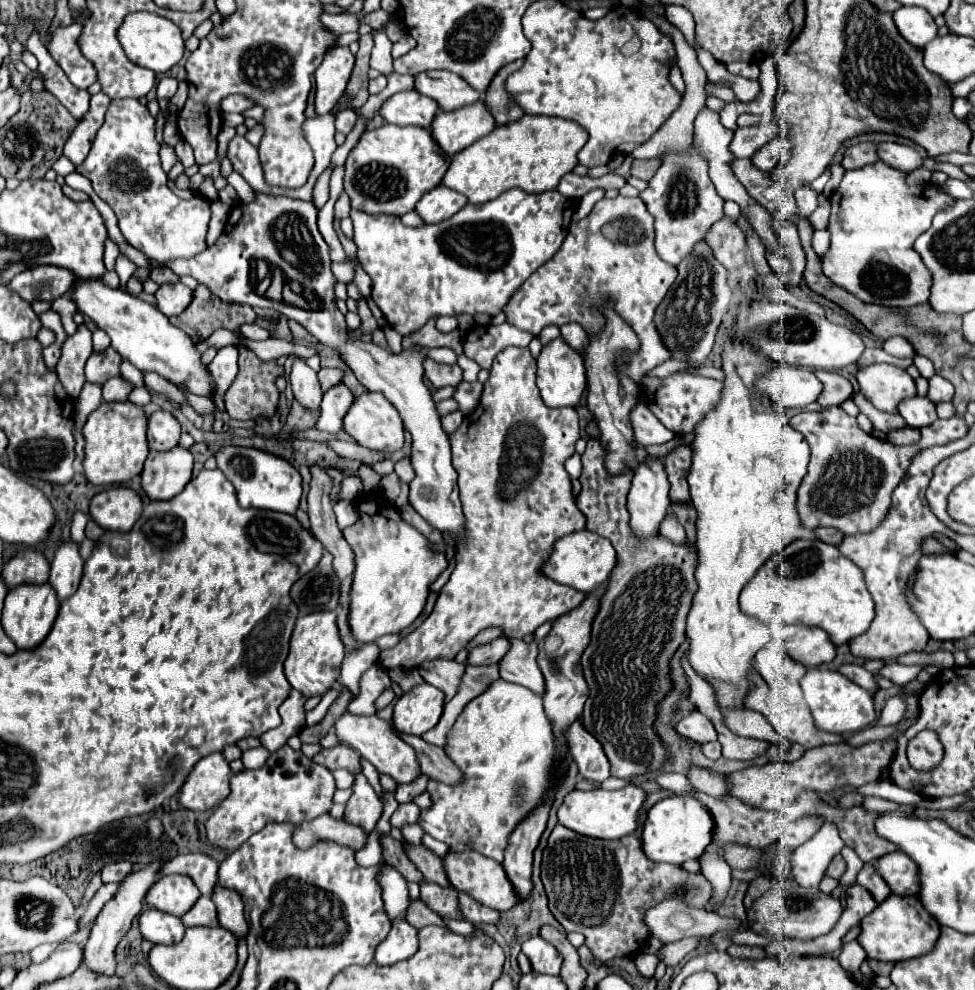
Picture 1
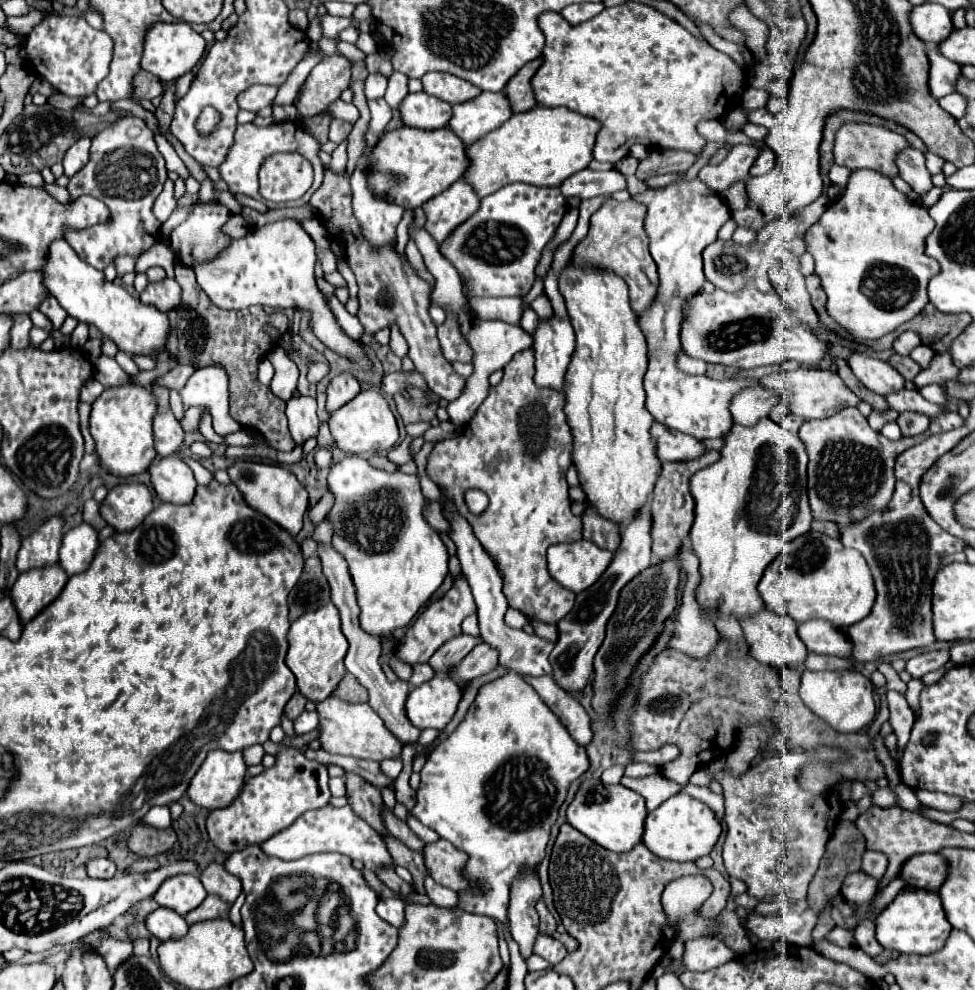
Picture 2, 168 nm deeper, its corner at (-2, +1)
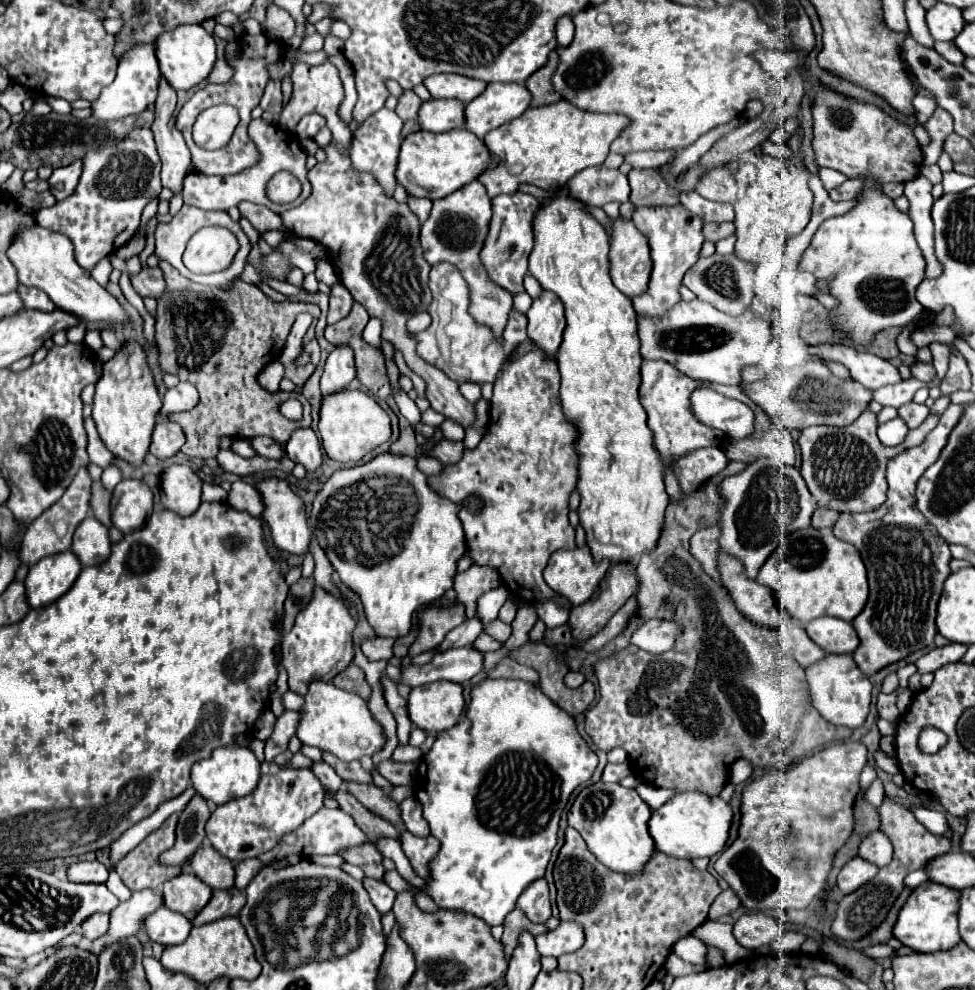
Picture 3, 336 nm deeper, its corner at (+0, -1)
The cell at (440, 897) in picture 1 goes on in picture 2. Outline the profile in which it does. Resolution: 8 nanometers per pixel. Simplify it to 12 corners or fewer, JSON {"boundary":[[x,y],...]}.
{"boundary":[[392,834],[382,836],[394,864],[408,868],[424,894],[426,866],[422,854]]}

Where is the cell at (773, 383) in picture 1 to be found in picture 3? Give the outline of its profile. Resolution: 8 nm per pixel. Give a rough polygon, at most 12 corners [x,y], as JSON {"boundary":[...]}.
{"boundary":[[708,388],[692,394],[692,412],[730,438],[754,434],[754,412]]}

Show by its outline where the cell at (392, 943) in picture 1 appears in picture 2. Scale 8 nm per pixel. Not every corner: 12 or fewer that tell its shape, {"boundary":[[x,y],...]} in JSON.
{"boundary":[[380,898],[376,912],[392,926],[404,922],[404,902]]}

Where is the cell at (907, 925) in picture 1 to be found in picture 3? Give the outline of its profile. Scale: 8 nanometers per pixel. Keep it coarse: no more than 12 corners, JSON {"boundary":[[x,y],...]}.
{"boundary":[[920,884],[892,936],[916,952],[958,944],[958,892]]}

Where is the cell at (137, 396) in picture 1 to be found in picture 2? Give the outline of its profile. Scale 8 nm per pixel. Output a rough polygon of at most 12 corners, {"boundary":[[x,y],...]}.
{"boundary":[[174,366],[158,378],[164,388],[180,390],[194,366]]}

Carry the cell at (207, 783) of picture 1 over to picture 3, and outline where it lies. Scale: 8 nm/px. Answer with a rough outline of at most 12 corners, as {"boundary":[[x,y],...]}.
{"boundary":[[246,746],[192,766],[192,788],[216,806],[250,794],[260,762]]}

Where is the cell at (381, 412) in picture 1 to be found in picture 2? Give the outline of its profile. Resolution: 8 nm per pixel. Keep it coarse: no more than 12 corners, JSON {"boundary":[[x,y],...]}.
{"boundary":[[362,390],[330,414],[348,454],[384,452],[398,440],[384,396]]}

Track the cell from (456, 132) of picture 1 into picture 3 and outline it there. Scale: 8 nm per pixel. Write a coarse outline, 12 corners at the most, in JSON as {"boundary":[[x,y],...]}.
{"boundary":[[488,84],[464,108],[466,130],[478,138],[530,106],[522,84]]}

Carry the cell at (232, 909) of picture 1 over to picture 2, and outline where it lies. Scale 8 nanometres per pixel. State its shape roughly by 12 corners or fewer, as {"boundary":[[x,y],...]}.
{"boundary":[[208,864],[200,880],[208,894],[234,904],[240,880],[222,864]]}

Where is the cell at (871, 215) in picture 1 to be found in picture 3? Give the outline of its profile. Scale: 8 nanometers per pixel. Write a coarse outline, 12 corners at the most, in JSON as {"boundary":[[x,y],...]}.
{"boundary":[[872,182],[820,224],[798,270],[868,346],[924,312],[910,216]]}

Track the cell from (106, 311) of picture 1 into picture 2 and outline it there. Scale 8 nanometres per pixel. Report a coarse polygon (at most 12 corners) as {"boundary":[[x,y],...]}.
{"boundary":[[54,240],[42,284],[128,354],[164,352],[168,316]]}

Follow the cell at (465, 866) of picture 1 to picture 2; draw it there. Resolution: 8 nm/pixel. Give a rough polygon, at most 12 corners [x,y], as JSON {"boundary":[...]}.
{"boundary":[[448,840],[426,844],[424,864],[454,892],[470,886],[460,874],[466,854]]}

